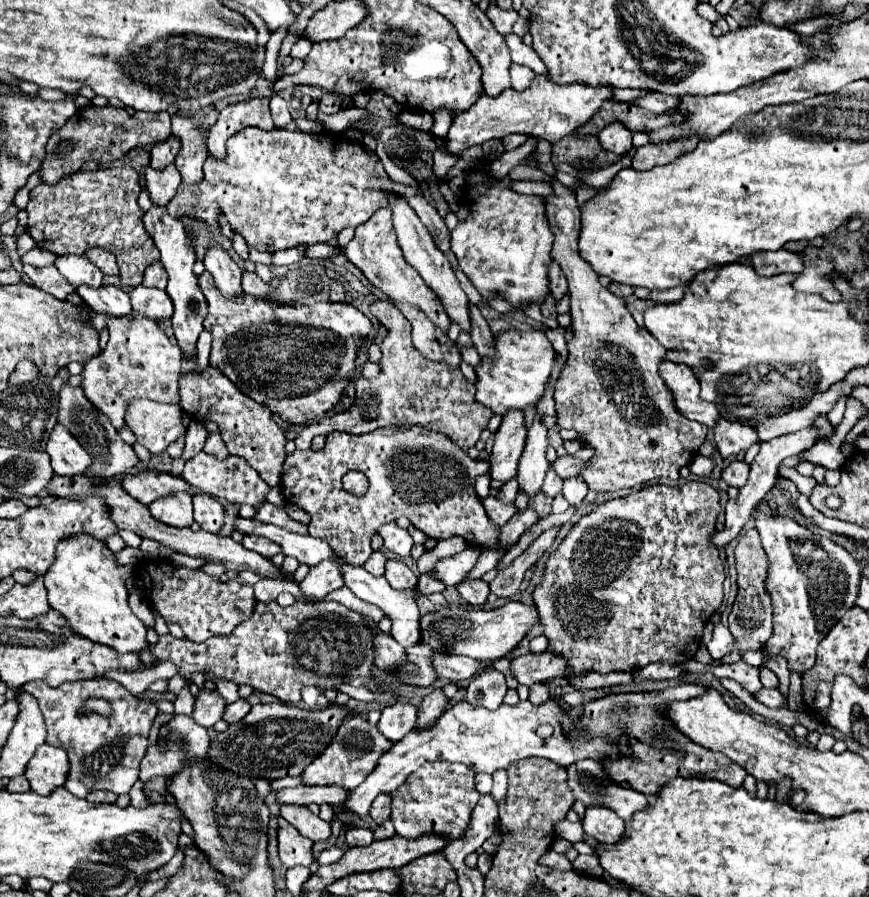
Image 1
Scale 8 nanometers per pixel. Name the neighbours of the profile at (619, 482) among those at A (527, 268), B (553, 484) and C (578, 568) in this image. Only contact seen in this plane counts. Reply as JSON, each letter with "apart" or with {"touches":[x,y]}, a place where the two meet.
{"A":{"touches":[548,228]},"B":"apart","C":{"touches":[655,482]}}

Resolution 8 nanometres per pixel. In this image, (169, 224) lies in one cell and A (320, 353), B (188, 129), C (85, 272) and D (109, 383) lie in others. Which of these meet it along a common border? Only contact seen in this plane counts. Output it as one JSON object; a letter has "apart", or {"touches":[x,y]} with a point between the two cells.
{"A":{"touches":[205,301]},"B":"apart","C":"apart","D":{"touches":[180,352]}}

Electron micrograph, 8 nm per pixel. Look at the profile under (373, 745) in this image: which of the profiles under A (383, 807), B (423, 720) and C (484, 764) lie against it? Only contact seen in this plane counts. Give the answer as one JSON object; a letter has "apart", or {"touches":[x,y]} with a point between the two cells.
{"A":"apart","B":"apart","C":{"touches":[372,769]}}

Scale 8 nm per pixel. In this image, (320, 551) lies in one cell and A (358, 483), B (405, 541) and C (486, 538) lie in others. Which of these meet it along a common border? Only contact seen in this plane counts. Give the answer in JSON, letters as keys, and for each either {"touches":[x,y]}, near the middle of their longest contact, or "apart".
{"A":"apart","B":"apart","C":{"touches":[327,541]}}

